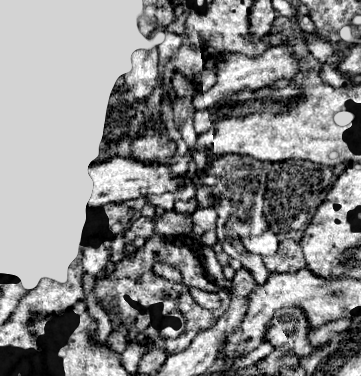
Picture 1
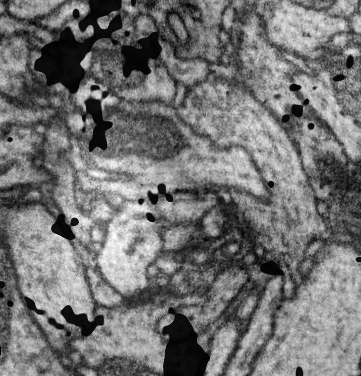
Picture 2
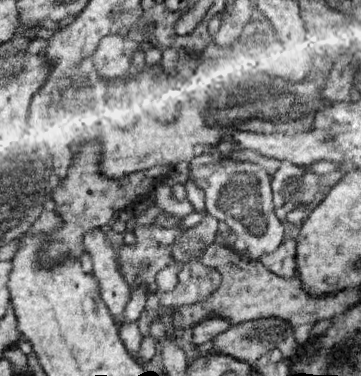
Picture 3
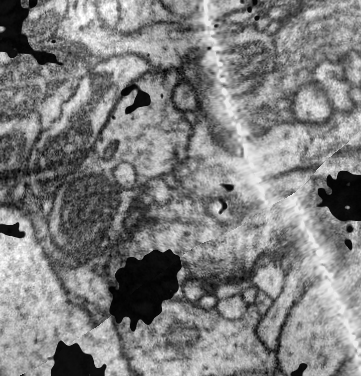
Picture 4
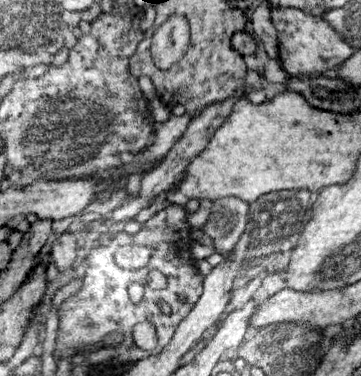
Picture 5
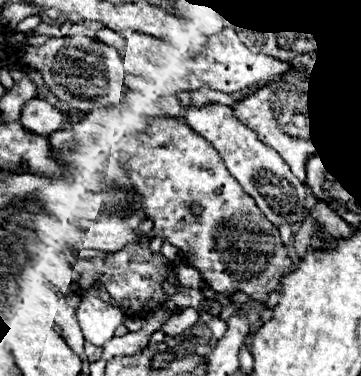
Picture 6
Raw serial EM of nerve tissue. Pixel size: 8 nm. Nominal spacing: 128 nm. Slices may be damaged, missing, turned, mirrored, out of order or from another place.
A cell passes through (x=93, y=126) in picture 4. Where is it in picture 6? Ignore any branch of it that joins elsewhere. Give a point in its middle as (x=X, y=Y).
(x=264, y=176)

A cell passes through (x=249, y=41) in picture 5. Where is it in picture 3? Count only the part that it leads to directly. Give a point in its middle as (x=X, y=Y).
(x=239, y=13)

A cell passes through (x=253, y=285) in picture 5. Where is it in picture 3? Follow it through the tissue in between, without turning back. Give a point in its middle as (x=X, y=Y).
(x=205, y=333)

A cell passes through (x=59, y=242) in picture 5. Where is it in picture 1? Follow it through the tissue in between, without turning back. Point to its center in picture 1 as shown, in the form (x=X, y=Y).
(x=96, y=256)

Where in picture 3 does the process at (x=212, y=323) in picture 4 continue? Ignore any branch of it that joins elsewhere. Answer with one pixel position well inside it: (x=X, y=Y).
(x=248, y=292)

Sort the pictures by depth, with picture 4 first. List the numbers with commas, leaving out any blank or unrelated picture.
4, 6, 2, 3, 1, 5

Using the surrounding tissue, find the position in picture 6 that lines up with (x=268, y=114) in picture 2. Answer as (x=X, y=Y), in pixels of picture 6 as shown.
(x=224, y=163)

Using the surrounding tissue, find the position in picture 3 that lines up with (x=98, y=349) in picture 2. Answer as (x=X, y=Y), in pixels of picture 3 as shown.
(x=280, y=319)

